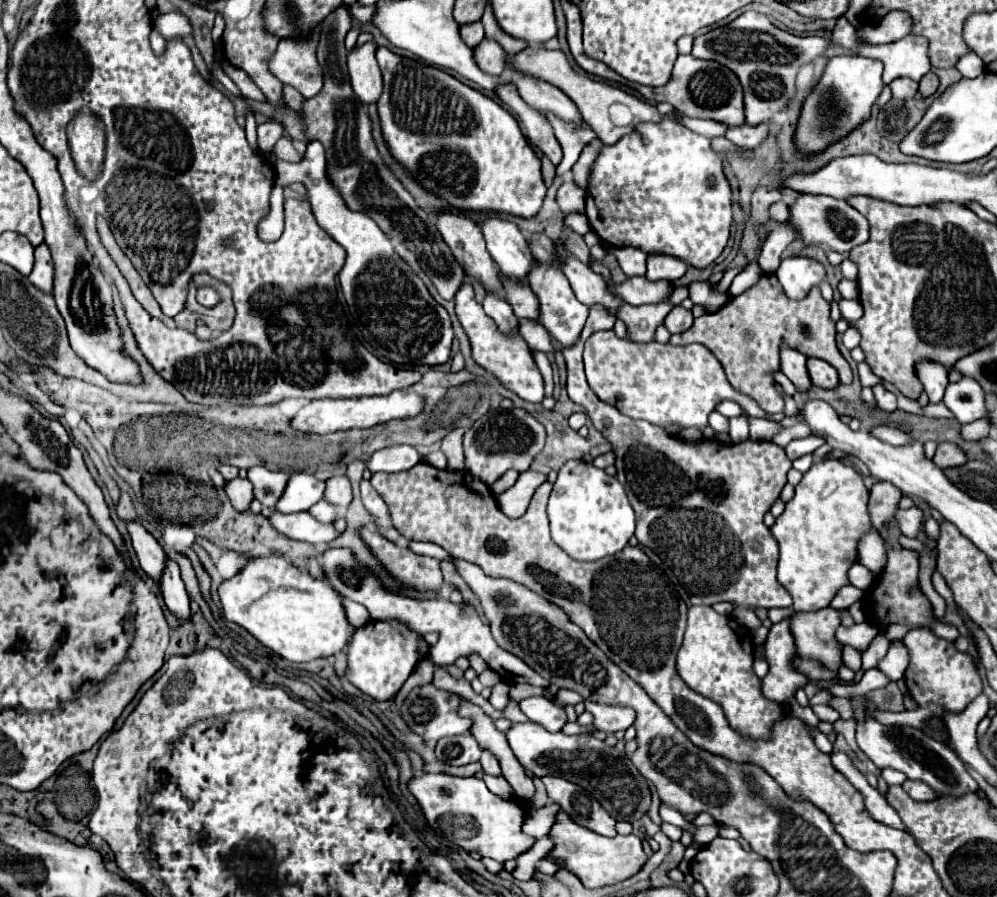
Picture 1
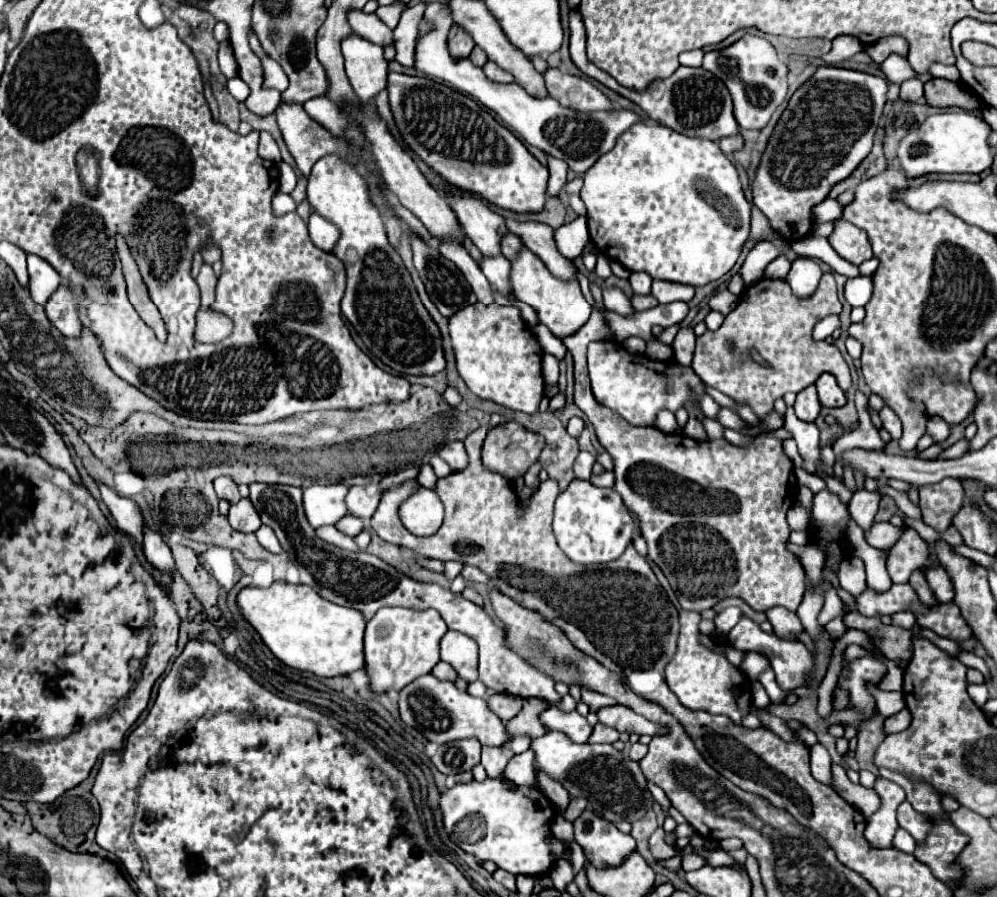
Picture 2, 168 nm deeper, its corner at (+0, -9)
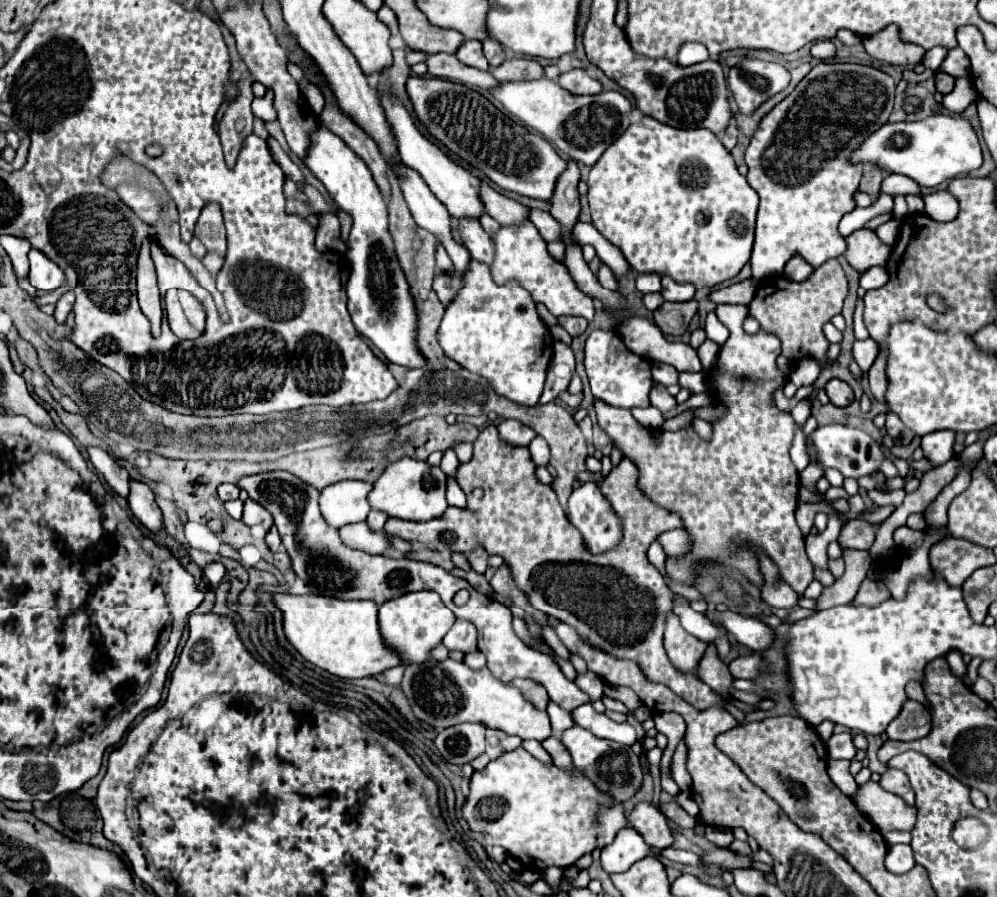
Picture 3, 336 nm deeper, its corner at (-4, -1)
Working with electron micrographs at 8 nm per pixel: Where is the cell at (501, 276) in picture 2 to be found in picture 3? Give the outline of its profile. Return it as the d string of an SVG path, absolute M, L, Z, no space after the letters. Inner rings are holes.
M471 217L459 219L459 235L461 235L461 243L467 247L471 259L491 265L495 249L491 247L491 237L483 231L483 227L479 225L477 219L471 219Z

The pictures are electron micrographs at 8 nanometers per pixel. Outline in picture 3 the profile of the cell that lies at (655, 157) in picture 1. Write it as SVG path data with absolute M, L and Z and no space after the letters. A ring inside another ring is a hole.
M643 115L607 147L593 165L587 185L593 225L621 249L635 273L657 273L677 283L715 287L733 279L751 257L759 197L737 171L731 153L707 129L673 129Z

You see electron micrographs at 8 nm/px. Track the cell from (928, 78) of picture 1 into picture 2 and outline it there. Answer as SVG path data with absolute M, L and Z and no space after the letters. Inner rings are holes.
M931 79L925 83L925 99L931 107L959 107L965 111L981 109L981 101L975 93L967 91L963 83L947 79Z

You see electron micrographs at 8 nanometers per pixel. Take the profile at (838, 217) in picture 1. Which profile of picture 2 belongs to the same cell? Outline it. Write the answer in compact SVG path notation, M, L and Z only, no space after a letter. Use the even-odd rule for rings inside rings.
M845 219L833 221L833 233L829 235L831 247L849 263L861 265L865 259L871 259L871 243L867 233Z

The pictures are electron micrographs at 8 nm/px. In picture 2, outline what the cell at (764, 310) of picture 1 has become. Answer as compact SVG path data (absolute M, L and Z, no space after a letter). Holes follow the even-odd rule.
M831 273L821 277L817 291L807 299L795 299L785 281L763 277L743 291L739 305L725 317L717 331L705 331L697 337L691 367L713 389L749 405L759 419L773 411L773 403L779 397L789 391L799 393L807 385L813 385L821 373L835 375L839 387L847 391L851 387L851 375L839 349L827 341L813 339L815 323L839 311L841 303ZM751 349L755 349L767 365L757 363Z

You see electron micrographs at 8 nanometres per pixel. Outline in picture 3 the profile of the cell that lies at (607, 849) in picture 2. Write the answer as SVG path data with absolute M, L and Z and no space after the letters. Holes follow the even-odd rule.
M623 827L615 837L613 845L603 847L601 865L607 873L625 873L633 863L645 859L649 855L649 847L635 835L635 831L627 831Z

